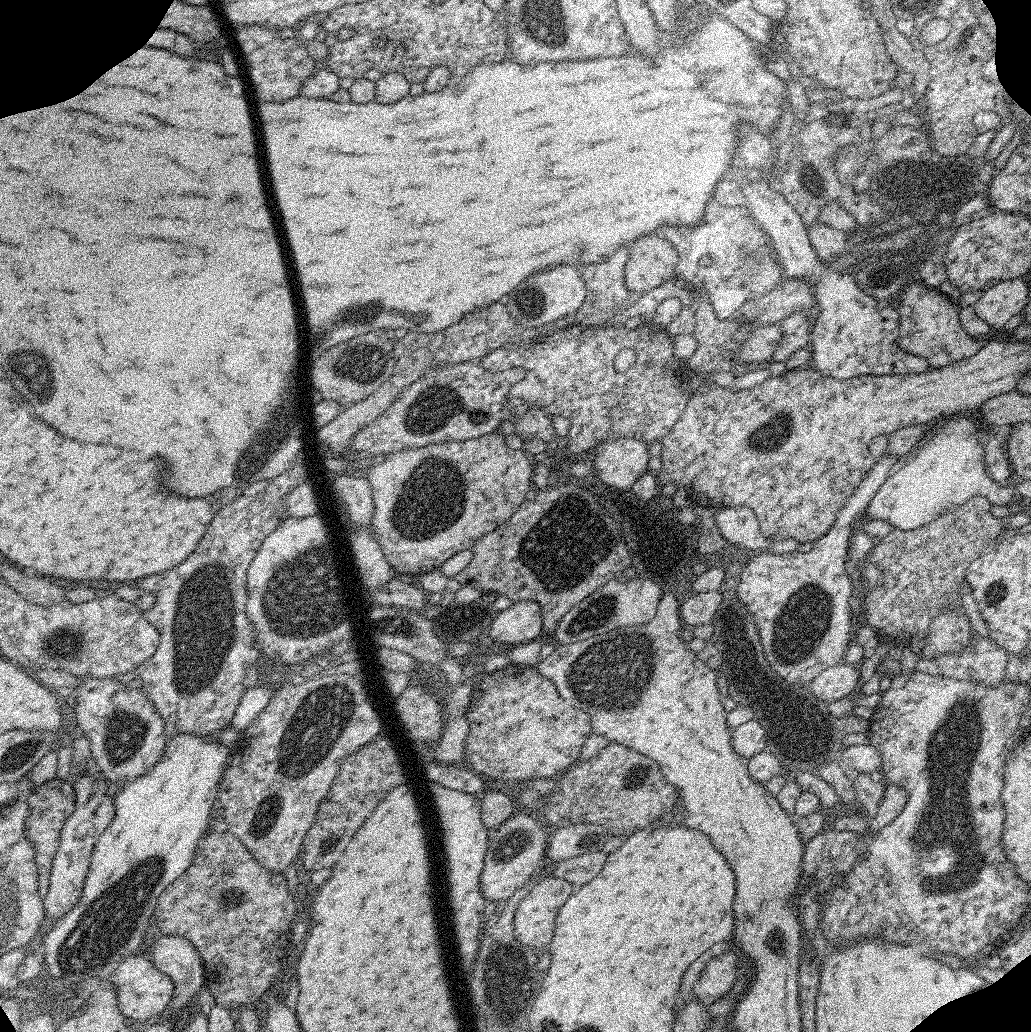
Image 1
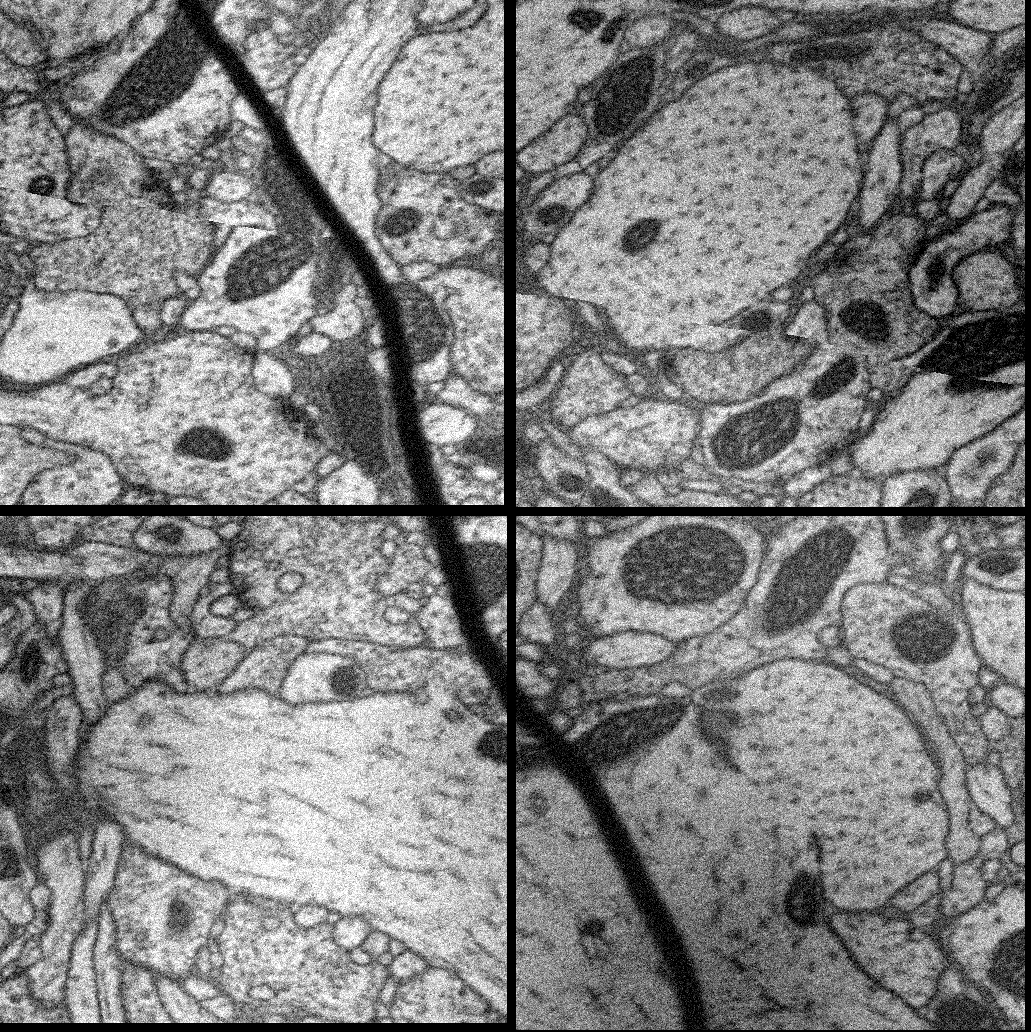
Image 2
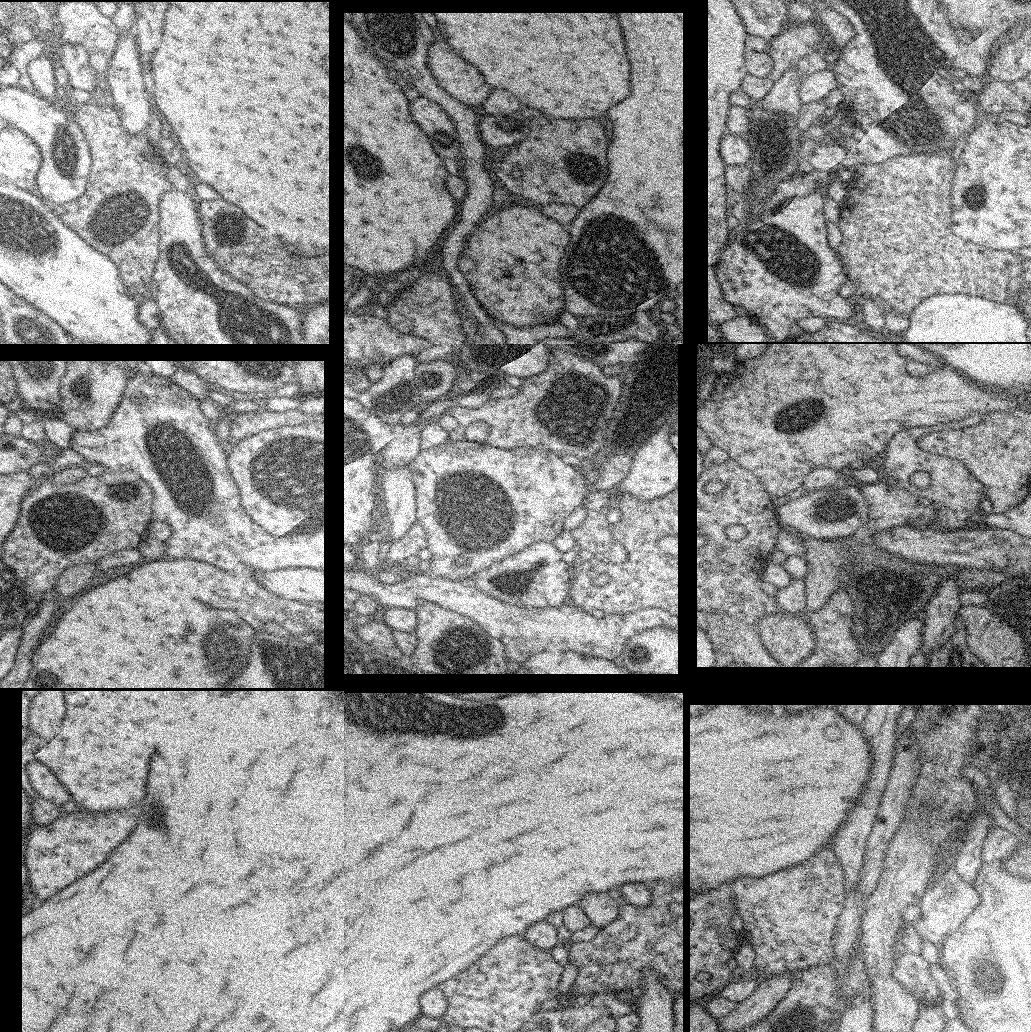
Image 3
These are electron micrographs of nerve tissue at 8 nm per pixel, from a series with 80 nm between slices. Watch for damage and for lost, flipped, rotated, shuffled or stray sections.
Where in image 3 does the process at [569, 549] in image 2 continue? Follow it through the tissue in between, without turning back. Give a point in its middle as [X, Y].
[399, 493]

